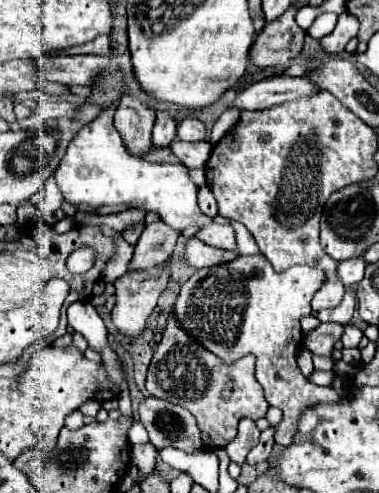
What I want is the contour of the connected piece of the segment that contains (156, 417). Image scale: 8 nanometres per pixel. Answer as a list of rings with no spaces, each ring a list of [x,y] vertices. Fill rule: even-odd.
[[[148,397],[148,399],[144,399],[140,403],[140,423],[146,427],[150,443],[156,449],[174,447],[174,449],[180,449],[184,453],[202,453],[204,451],[202,437],[200,437],[198,423],[196,423],[194,415],[190,411],[186,411],[184,407],[180,407],[180,405],[174,405],[174,403],[166,401],[166,399]]]

